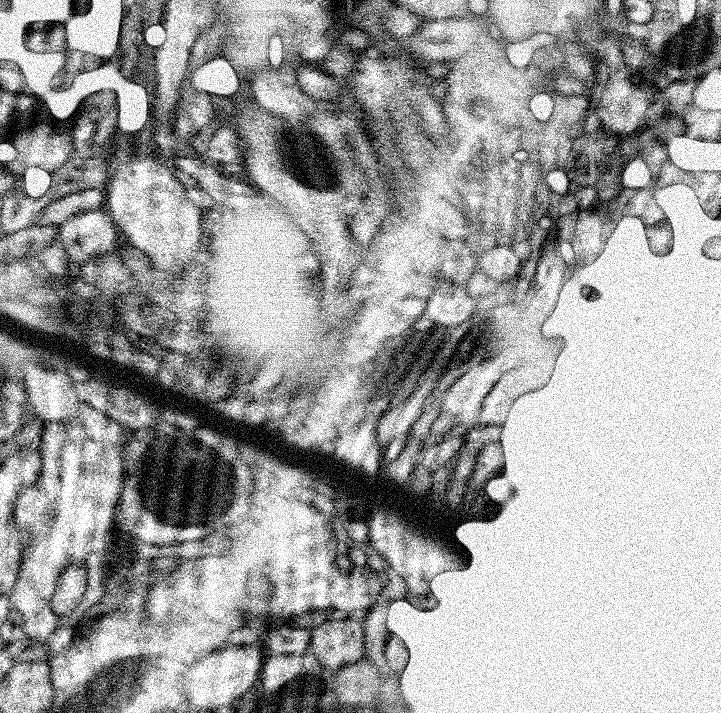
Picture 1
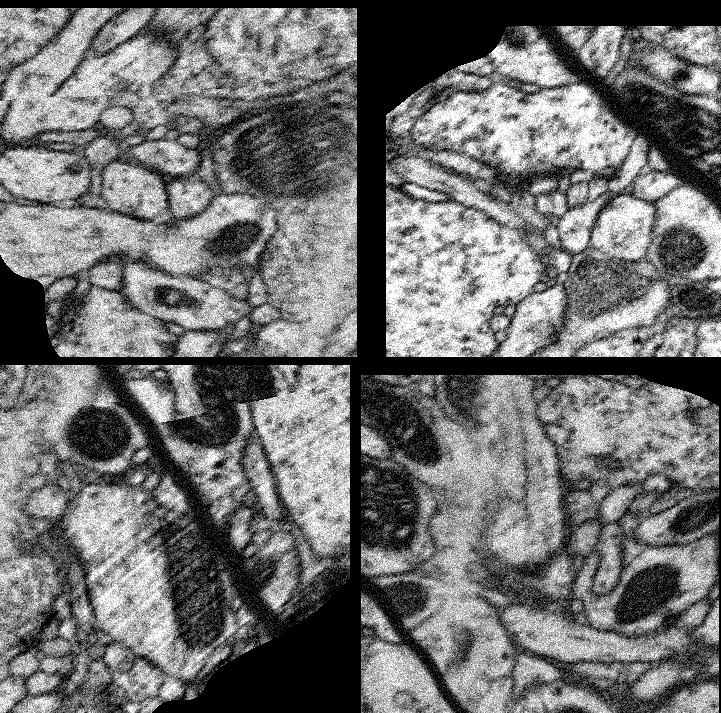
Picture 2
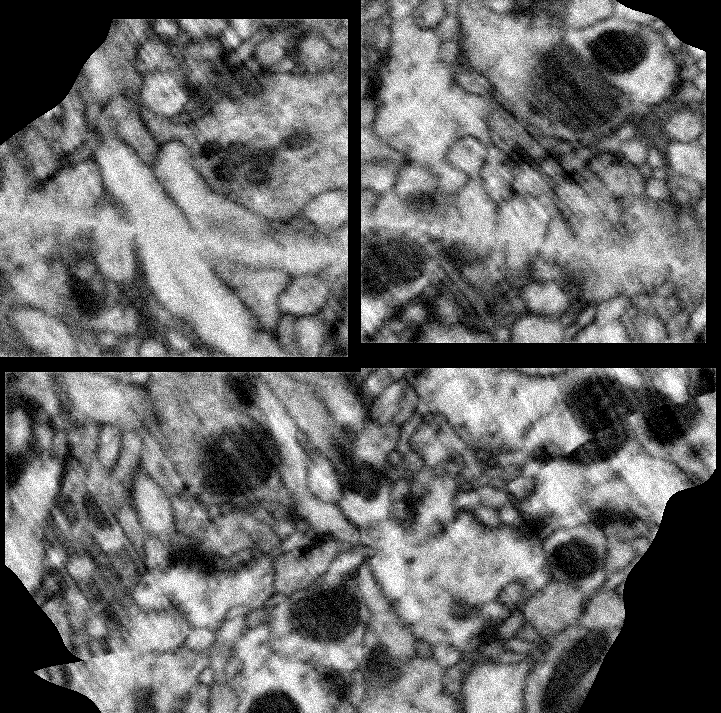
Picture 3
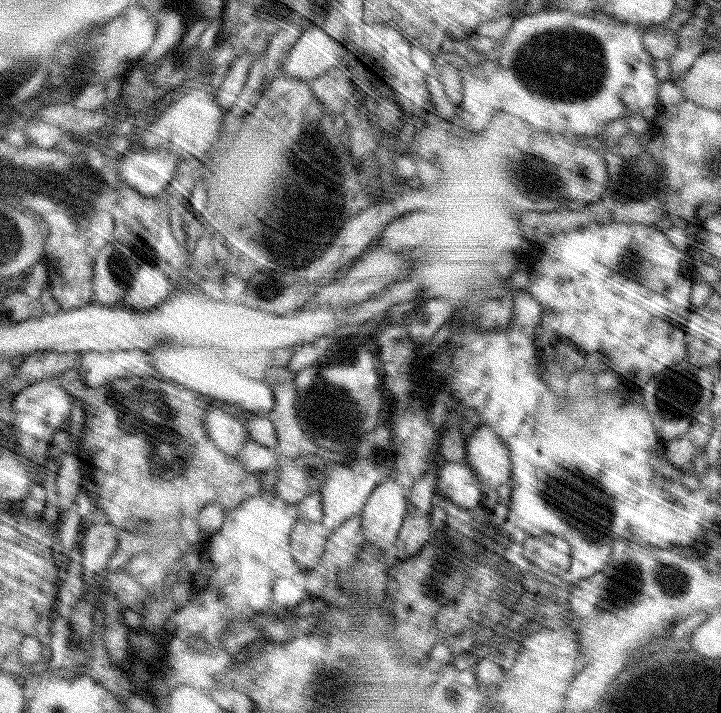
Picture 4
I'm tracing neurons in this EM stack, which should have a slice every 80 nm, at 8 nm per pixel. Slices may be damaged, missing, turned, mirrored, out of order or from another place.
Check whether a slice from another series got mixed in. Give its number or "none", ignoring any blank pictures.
2

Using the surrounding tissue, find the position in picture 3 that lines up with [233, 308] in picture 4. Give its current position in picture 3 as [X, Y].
[213, 345]

